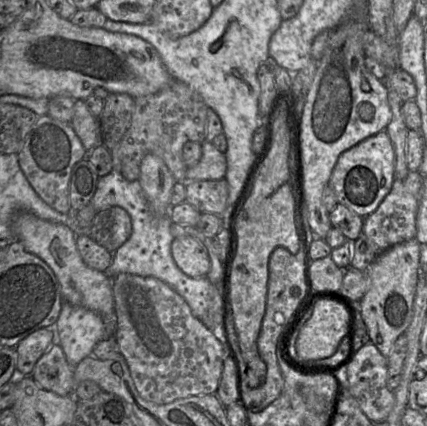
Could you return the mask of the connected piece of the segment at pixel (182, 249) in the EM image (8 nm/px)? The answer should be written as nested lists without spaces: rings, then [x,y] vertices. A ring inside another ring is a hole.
[[[192,236],[174,238],[171,244],[172,257],[187,276],[198,279],[206,277],[211,261],[206,247]]]

